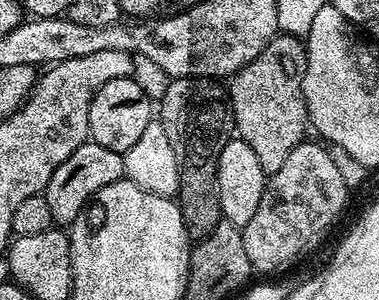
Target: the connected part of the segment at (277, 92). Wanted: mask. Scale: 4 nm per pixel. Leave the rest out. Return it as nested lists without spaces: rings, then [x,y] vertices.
[[[278,33],[250,65],[231,76],[229,83],[232,84],[227,84],[235,134],[254,149],[265,176],[278,173],[291,151],[305,142],[304,130],[307,132],[310,127],[304,100],[307,60],[308,48],[303,38]]]

